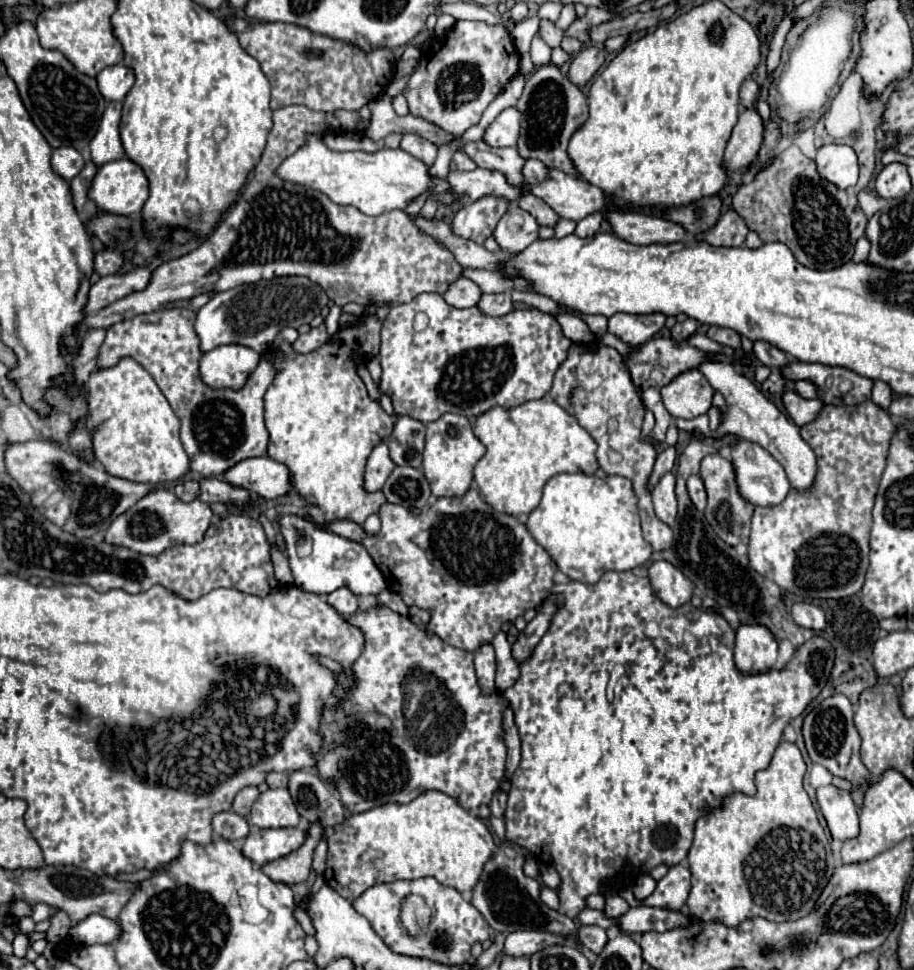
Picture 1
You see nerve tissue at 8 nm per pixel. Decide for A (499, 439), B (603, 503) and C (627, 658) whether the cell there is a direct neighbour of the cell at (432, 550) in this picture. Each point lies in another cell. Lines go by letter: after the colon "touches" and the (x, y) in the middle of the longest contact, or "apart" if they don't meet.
A: touches (486, 502)
B: touches (540, 545)
C: touches (548, 591)

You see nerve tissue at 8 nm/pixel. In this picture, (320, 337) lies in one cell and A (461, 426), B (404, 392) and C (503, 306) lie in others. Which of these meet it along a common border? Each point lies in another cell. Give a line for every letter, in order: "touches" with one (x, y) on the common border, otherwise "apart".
A: apart
B: apart
C: apart

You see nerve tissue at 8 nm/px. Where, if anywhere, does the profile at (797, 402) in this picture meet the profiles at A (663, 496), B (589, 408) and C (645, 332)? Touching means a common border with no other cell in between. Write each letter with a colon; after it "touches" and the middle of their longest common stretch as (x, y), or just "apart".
A: apart
B: apart
C: apart

